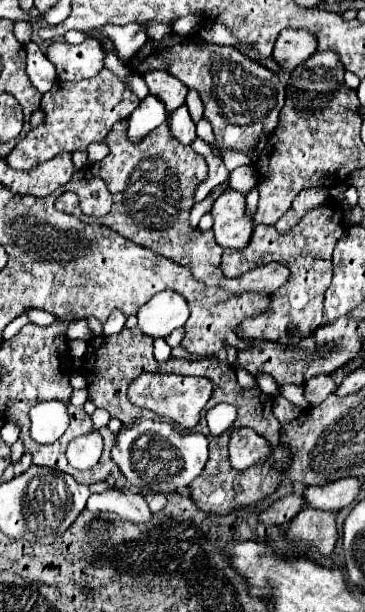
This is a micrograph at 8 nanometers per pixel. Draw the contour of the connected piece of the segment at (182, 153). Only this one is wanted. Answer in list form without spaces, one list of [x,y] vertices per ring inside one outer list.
[[[121,120],[109,130],[105,144],[109,146],[109,154],[99,162],[99,176],[105,180],[113,196],[111,212],[101,218],[85,216],[79,210],[77,194],[71,192],[65,192],[57,198],[55,208],[59,212],[79,216],[83,222],[95,220],[97,224],[115,230],[123,238],[139,246],[145,246],[155,254],[173,260],[175,264],[187,266],[191,274],[205,286],[219,286],[233,294],[259,292],[271,296],[281,284],[285,284],[289,270],[275,262],[269,262],[267,266],[255,266],[239,278],[227,278],[221,272],[223,248],[215,242],[211,230],[201,234],[199,230],[191,230],[189,226],[189,210],[193,208],[193,190],[201,180],[205,180],[207,162],[203,156],[193,152],[191,146],[185,146],[179,140],[175,140],[169,132],[167,122],[151,130],[147,138],[131,142],[127,138],[127,122]]]

